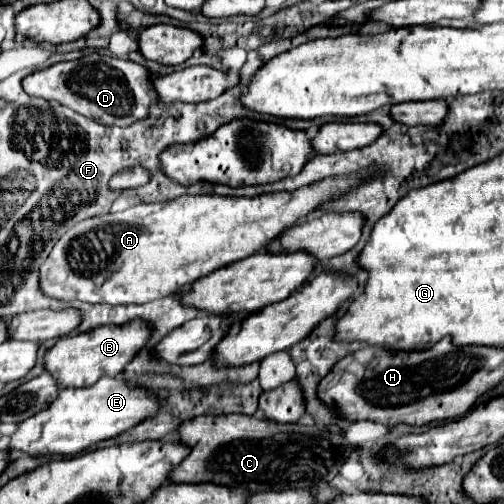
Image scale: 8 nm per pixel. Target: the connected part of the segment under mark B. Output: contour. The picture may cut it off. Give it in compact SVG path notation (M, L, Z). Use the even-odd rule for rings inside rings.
M133 319L133 323L127 323L125 327L97 327L91 333L61 337L45 355L45 371L57 379L59 387L89 387L99 377L117 377L145 347L145 327L147 323L141 323L141 319Z

